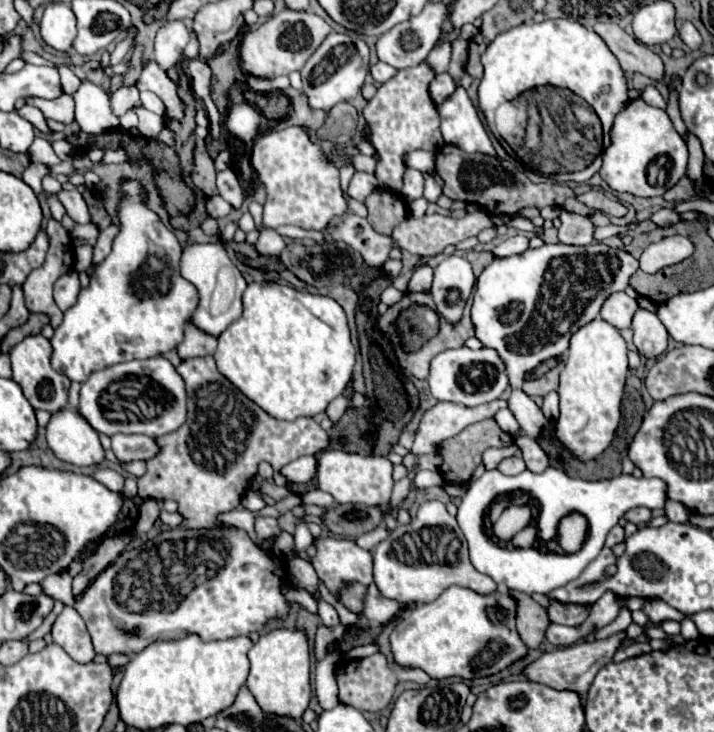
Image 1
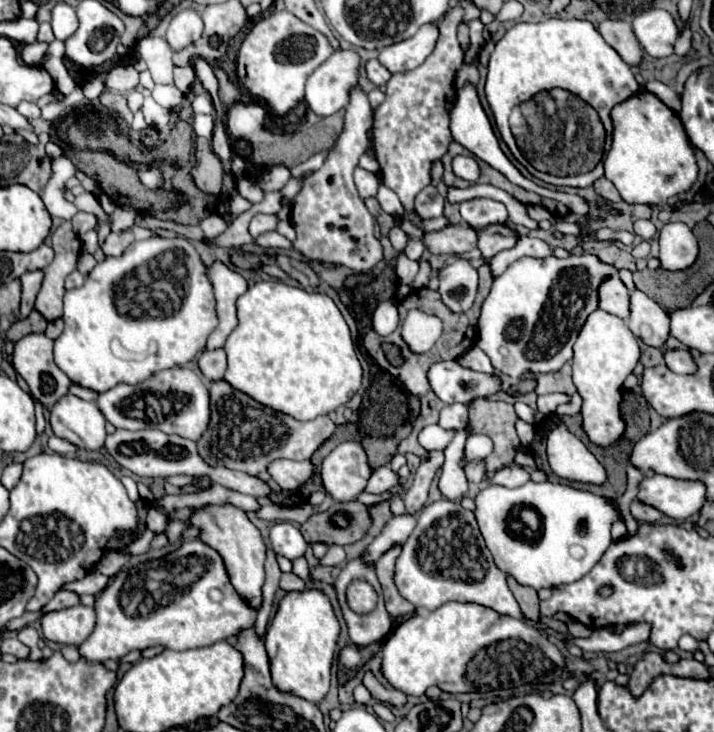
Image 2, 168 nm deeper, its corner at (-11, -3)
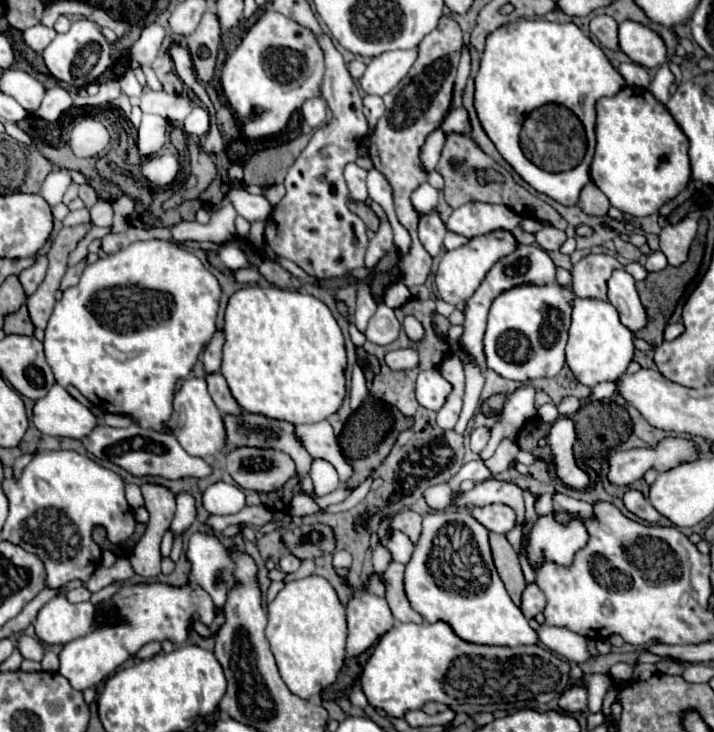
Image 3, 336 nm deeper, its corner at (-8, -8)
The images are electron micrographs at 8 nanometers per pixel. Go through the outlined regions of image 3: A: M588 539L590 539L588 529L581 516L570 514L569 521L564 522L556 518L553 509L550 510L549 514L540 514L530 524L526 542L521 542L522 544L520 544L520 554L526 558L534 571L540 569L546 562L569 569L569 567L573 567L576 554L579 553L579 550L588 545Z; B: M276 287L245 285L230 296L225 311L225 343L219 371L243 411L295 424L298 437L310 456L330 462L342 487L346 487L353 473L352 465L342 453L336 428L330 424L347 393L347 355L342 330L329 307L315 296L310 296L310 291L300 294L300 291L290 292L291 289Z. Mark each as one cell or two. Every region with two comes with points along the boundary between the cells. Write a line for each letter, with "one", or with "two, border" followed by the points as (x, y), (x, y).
A: one
B: two, border (329, 419), (319, 419), (311, 423), (295, 425)

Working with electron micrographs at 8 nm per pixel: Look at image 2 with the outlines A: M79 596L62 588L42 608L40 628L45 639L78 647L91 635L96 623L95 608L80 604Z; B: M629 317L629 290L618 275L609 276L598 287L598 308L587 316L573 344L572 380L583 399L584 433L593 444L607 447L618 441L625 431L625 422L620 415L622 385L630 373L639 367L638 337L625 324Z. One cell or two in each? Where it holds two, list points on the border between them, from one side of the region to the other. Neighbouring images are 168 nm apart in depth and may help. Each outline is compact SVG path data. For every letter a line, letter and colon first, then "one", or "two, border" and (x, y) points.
A: two, border (79, 604), (50, 610), (42, 614)
B: two, border (598, 308), (607, 310), (624, 319)

